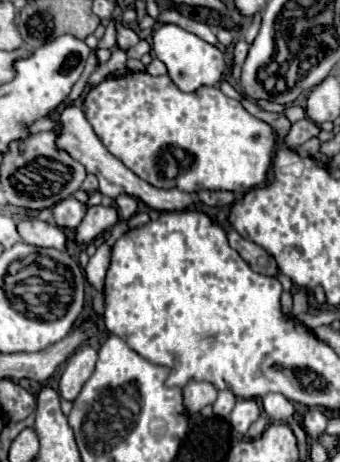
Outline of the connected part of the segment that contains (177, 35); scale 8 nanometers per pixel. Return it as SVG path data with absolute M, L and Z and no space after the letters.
M178 25L156 27L152 51L168 67L168 75L172 77L172 81L186 93L192 93L202 85L218 85L220 77L226 69L226 55L216 45L200 39L198 35L186 31Z

